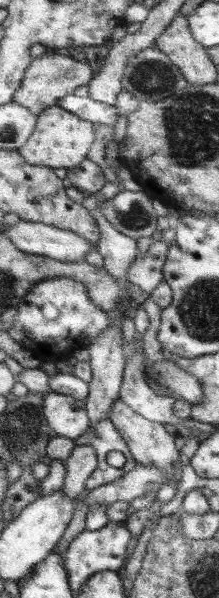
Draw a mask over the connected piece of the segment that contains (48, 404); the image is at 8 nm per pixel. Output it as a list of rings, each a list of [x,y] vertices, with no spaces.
[[[50,392],[44,398],[44,417],[58,436],[78,439],[90,430],[85,400]]]

